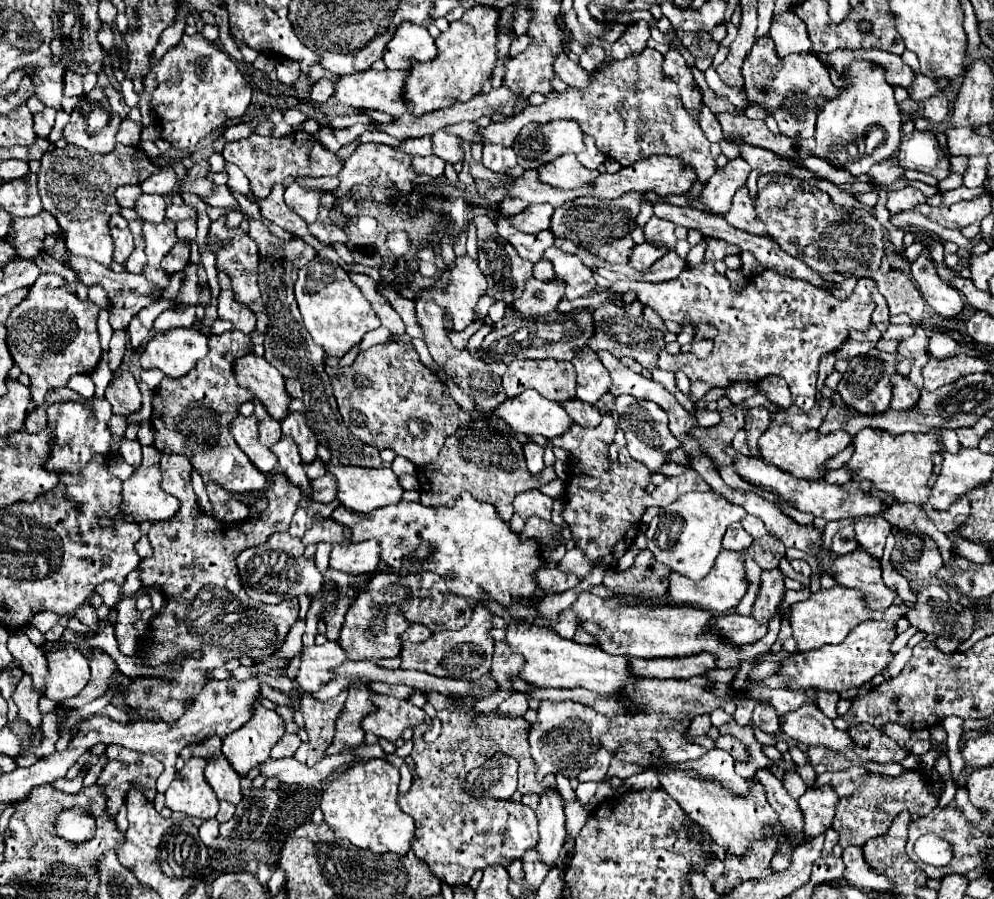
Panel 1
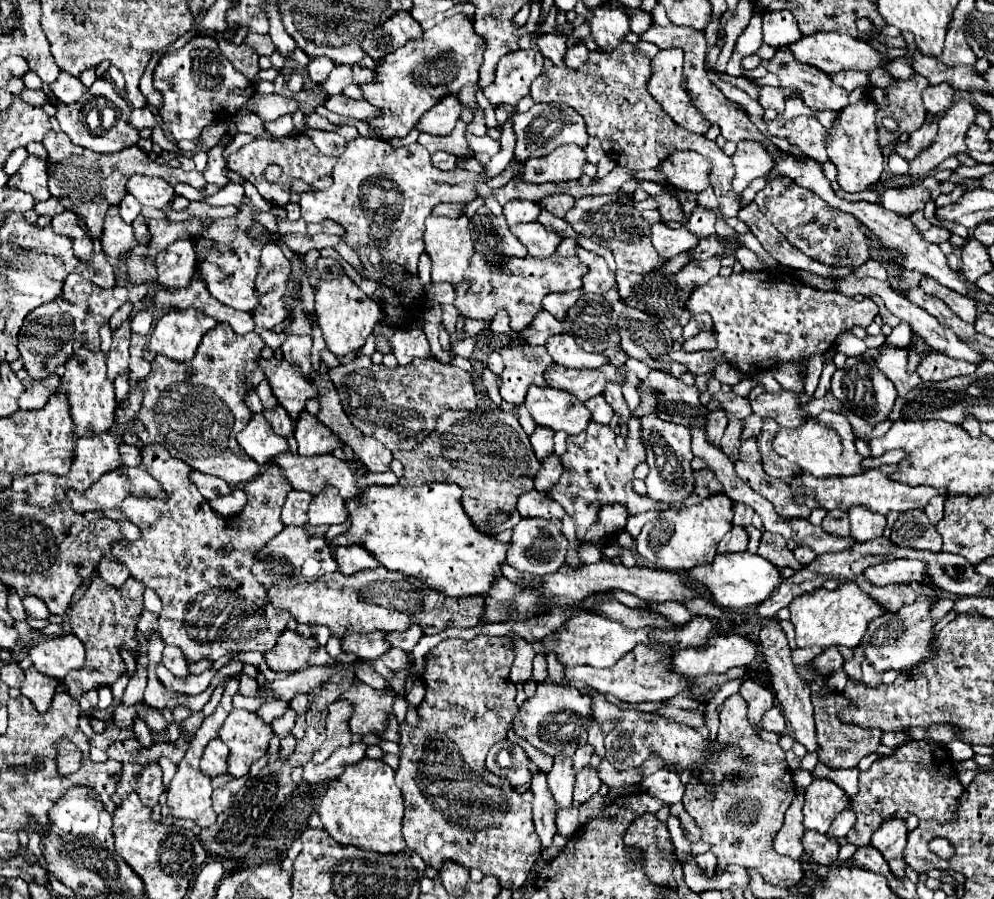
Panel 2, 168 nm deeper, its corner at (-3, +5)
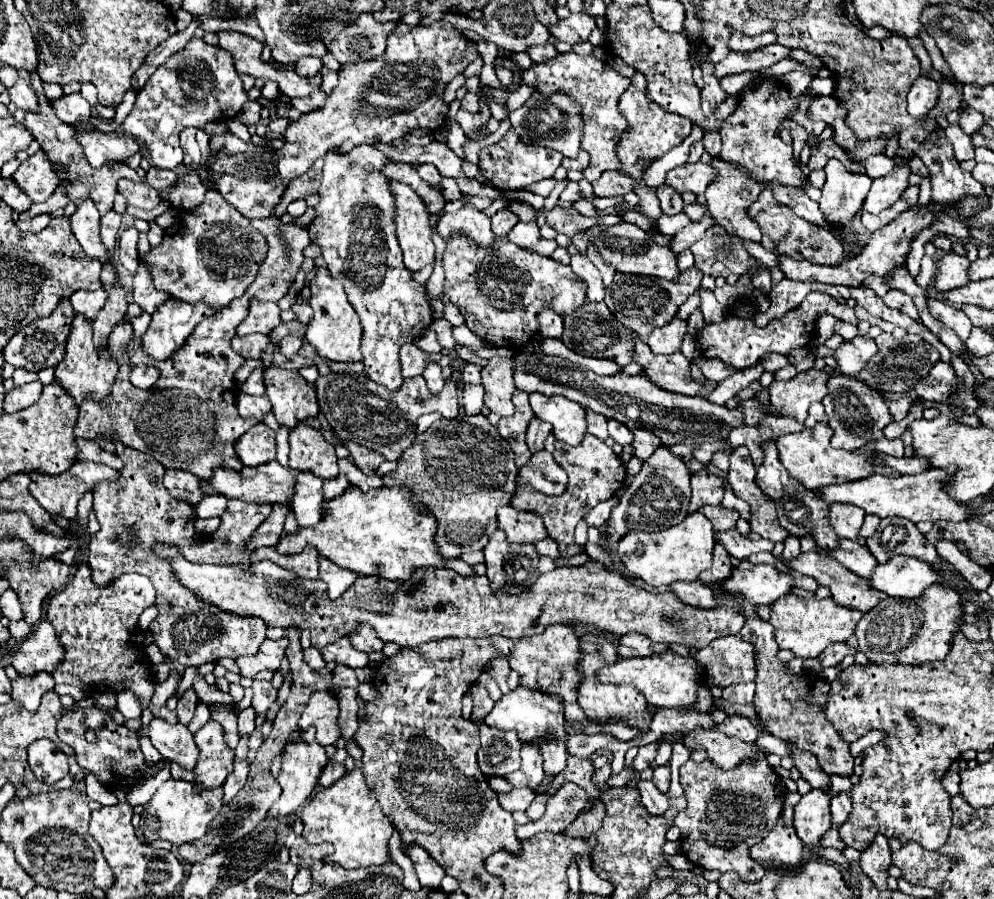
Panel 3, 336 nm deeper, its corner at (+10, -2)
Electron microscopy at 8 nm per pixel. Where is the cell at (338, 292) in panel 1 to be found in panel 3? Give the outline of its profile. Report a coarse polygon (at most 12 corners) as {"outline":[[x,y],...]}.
{"outline":[[341,281],[313,285],[305,339],[321,357],[361,361],[361,325]]}

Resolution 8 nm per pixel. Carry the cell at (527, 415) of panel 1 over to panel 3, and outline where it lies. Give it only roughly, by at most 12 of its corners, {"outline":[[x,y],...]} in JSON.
{"outline":[[531,393],[537,419],[557,441],[579,445],[585,409],[561,395]]}

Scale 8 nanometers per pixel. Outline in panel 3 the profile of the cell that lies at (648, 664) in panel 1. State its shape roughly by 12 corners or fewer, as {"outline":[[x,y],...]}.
{"outline":[[739,635],[697,653],[703,687],[749,683],[755,649]]}

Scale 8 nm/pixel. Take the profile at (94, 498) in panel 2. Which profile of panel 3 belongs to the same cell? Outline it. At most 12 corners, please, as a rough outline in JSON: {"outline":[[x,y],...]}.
{"outline":[[75,461],[57,477],[31,473],[29,491],[51,513],[75,519],[79,499],[119,471]]}

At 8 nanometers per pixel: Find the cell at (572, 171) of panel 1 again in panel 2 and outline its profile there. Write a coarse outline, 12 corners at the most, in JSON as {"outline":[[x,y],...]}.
{"outline":[[566,144],[524,162],[524,182],[578,180],[586,154]]}

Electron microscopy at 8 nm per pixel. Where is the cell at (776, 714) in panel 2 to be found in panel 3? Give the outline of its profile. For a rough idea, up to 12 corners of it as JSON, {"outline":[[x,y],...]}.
{"outline":[[729,715],[717,729],[755,741],[759,727],[743,715]]}

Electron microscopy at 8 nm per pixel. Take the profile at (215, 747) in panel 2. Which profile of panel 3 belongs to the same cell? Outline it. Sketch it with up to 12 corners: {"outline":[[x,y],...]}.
{"outline":[[153,719],[149,739],[163,759],[195,769],[199,749],[187,725]]}

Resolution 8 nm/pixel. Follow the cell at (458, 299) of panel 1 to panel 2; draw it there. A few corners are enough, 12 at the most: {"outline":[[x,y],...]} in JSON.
{"outline":[[430,214],[432,282],[462,282],[474,254],[468,218]]}

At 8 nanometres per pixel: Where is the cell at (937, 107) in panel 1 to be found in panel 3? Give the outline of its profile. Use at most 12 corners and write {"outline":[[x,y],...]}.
{"outline":[[919,77],[907,95],[907,111],[913,117],[937,103],[939,85]]}

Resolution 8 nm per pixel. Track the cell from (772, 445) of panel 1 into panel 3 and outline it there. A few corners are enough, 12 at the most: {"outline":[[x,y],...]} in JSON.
{"outline":[[827,423],[781,435],[787,473],[817,491],[869,475],[899,475],[869,455],[833,449]]}

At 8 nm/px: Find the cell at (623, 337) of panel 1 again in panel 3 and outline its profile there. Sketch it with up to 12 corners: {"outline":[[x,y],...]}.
{"outline":[[635,341],[641,373],[661,389],[699,393],[683,353],[653,355]]}

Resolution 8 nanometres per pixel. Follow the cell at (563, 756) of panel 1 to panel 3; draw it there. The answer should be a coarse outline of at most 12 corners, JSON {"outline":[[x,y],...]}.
{"outline":[[519,687],[485,723],[521,743],[565,737],[563,699]]}

